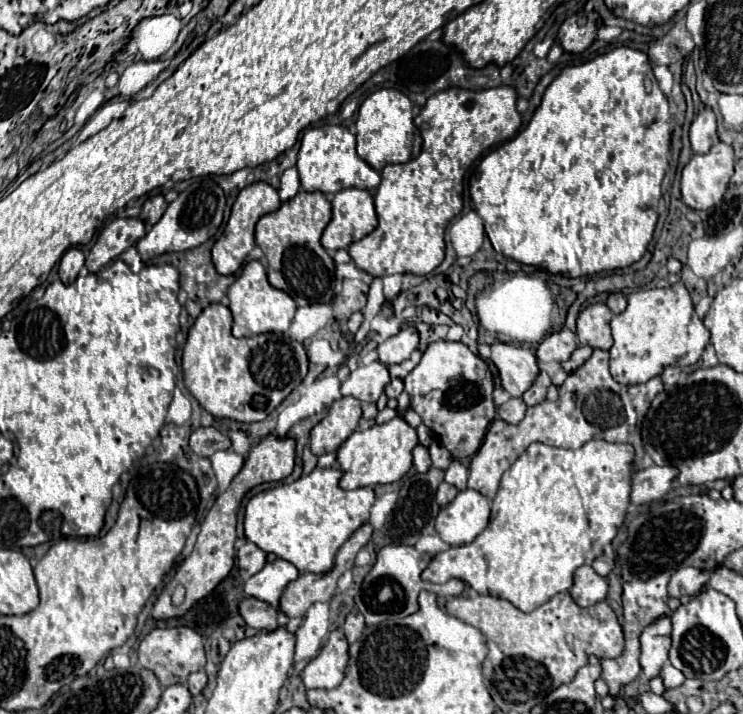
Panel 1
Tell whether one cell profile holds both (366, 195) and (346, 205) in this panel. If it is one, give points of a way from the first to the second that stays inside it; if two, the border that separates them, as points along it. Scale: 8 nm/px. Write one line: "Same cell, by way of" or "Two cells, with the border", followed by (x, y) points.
Same cell, by way of (362, 194)

